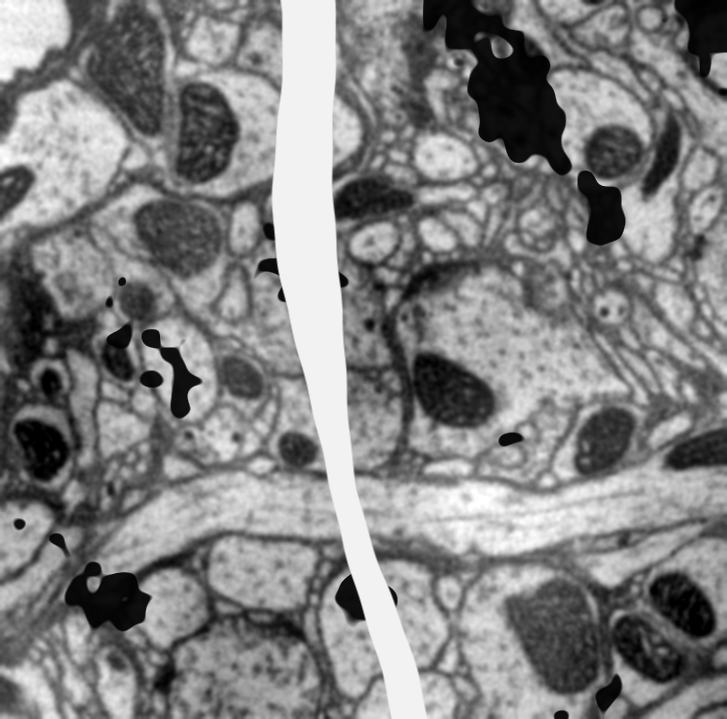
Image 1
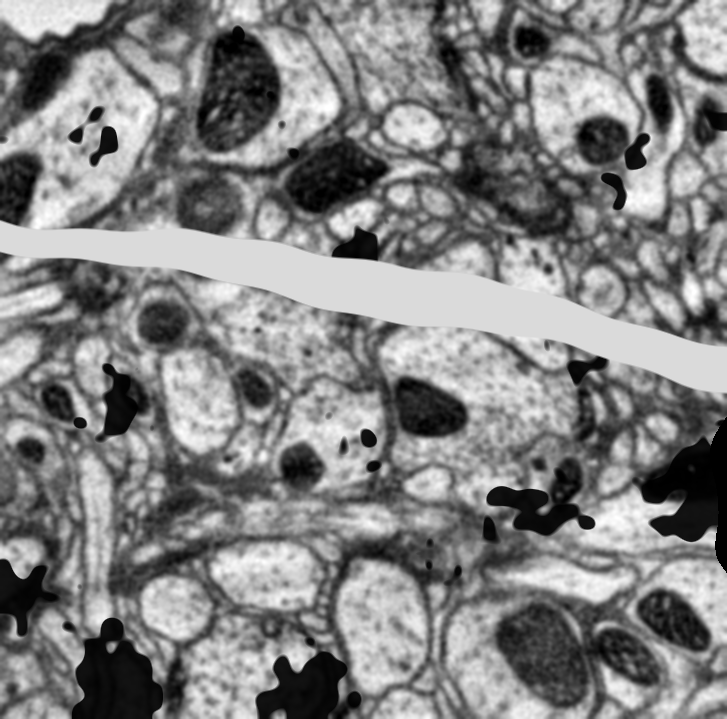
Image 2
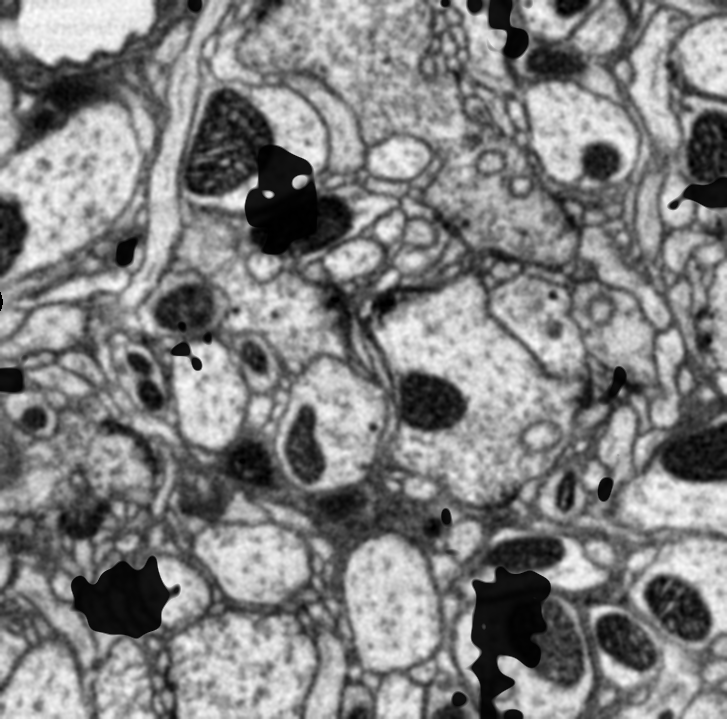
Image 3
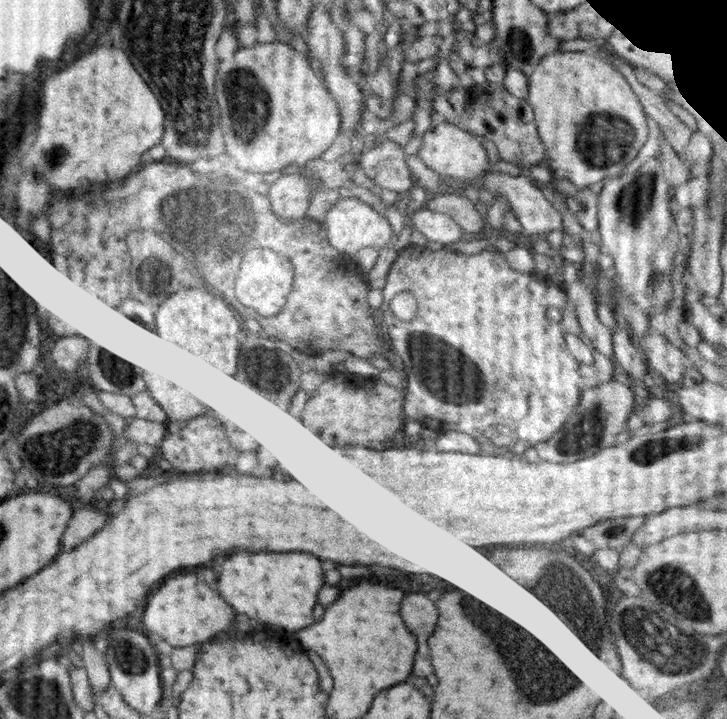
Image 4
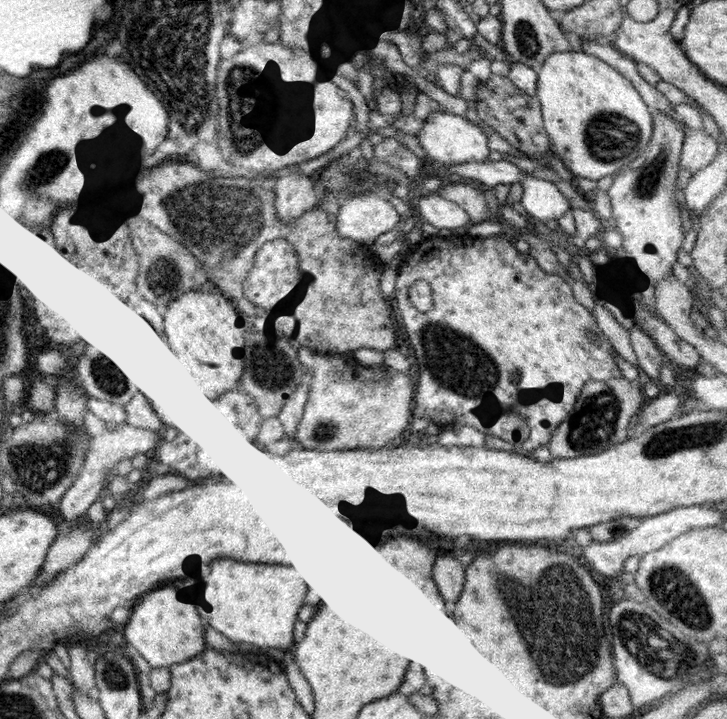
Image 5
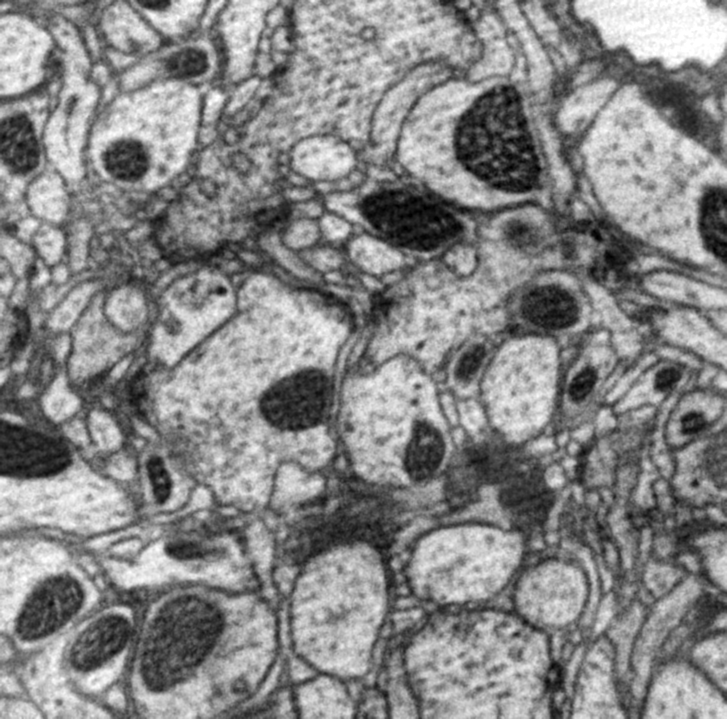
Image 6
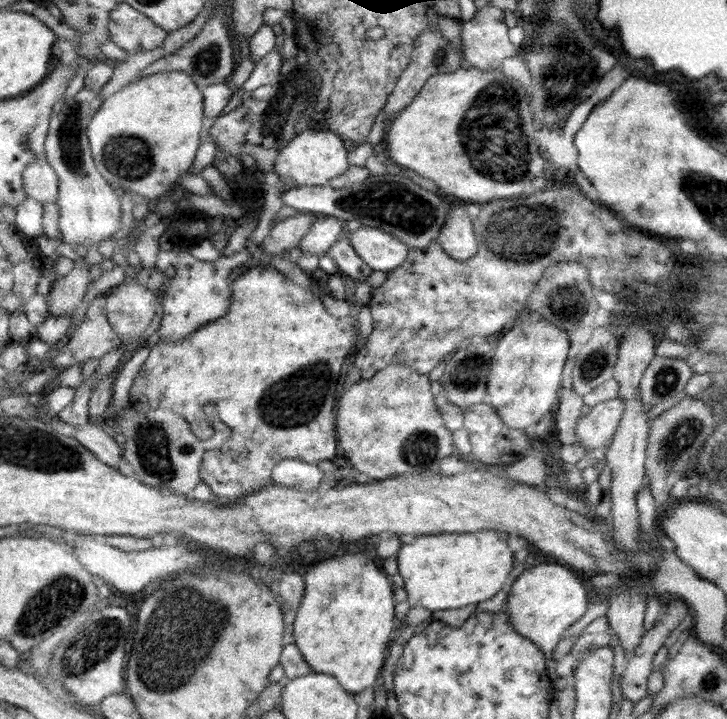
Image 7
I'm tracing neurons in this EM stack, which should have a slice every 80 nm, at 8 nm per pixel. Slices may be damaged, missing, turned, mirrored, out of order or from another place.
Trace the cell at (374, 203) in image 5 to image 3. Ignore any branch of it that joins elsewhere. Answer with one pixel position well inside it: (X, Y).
(361, 257)

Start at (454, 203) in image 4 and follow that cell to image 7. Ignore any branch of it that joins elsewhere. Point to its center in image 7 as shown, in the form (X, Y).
(286, 235)

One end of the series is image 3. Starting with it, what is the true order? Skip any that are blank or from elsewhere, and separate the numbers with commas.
3, 6, 2, 7, 1, 5, 4

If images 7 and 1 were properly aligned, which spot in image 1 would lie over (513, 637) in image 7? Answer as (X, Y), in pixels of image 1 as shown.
(198, 639)

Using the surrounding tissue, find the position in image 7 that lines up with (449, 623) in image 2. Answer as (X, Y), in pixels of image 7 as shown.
(275, 609)

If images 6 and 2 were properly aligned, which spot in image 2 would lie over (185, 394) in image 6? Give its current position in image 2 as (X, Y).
(538, 410)

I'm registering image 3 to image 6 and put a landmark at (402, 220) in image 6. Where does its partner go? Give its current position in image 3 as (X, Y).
(324, 220)

